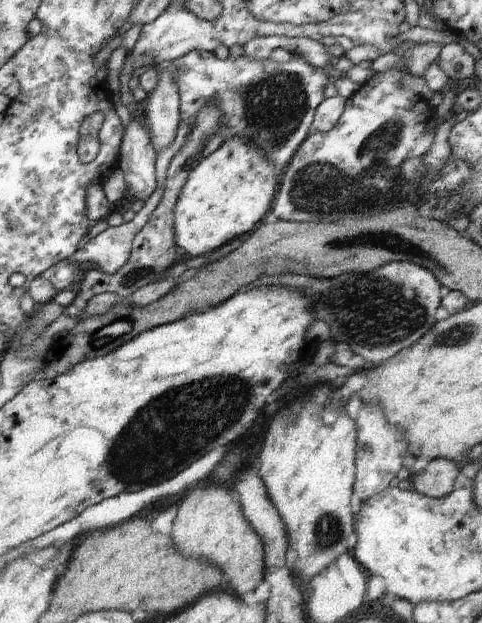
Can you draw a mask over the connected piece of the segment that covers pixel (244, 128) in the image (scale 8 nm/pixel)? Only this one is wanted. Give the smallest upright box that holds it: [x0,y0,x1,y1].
[173,50,329,172]

